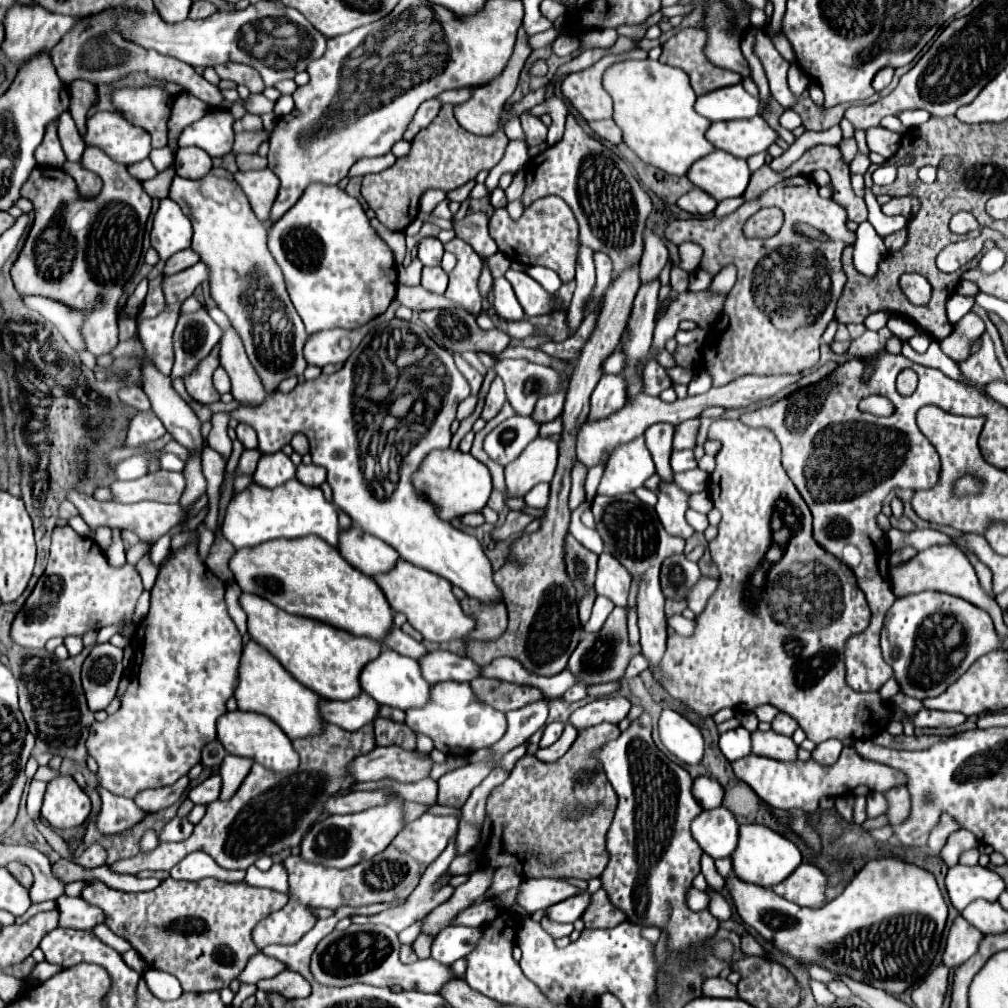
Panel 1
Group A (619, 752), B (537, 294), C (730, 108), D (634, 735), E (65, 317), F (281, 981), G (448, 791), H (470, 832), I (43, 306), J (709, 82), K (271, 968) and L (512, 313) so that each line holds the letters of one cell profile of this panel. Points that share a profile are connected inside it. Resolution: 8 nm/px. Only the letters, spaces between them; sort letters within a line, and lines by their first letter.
A D
B
C
E I
F
G
H
J
K
L

